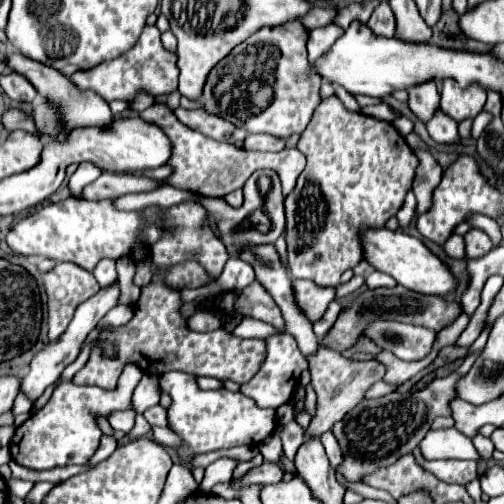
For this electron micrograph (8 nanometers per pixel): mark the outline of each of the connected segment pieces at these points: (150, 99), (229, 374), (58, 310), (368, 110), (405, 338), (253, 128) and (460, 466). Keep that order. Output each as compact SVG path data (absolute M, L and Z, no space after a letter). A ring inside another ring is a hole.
M138 92L136 98L130 102L130 108L136 110L136 112L142 112L142 110L146 110L146 108L152 106L152 104L154 104L154 96L152 96L152 94L148 94L148 92Z
M154 280L144 286L140 300L134 304L134 318L110 332L102 332L102 340L112 340L118 348L118 358L102 358L100 350L94 350L88 364L74 376L74 384L94 384L100 388L114 388L118 376L126 364L136 364L144 372L164 374L168 370L186 370L198 376L212 376L218 380L230 378L238 384L248 382L264 360L264 340L258 338L236 338L228 330L220 328L214 332L192 332L186 318L180 314L180 292ZM138 352L144 356L138 364Z
M58 262L46 272L42 276L42 286L47 296L45 310L50 342L58 340L66 330L74 316L74 306L80 306L100 290L92 272L70 262Z
M378 104L378 106L366 106L362 108L362 114L378 118L378 120L386 120L386 122L394 122L394 112L390 110L388 104Z
M372 320L362 334L372 338L376 346L392 352L400 360L424 358L430 352L432 342L436 338L434 330L394 320Z
M290 20L288 24L272 28L260 28L258 32L254 32L248 40L232 48L232 52L208 74L202 92L204 110L232 122L238 128L244 128L248 134L270 134L282 140L290 138L292 134L302 134L316 106L320 104L320 76L316 76L308 64L306 40L308 30L298 20Z
M416 448L416 452L412 454L426 472L432 472L438 480L444 480L446 484L466 486L476 478L476 462L472 460L424 460L420 448Z

